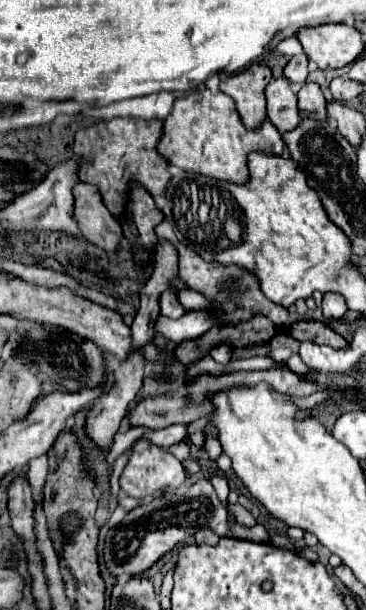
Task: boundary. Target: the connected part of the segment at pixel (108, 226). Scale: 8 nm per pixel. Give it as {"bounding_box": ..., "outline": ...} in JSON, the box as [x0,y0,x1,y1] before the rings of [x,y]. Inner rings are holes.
{"bounding_box":[74,182,122,252],"outline":[[[86,182],[74,184],[74,220],[82,236],[106,252],[114,252],[122,236],[118,220],[102,204],[98,188]]]}

